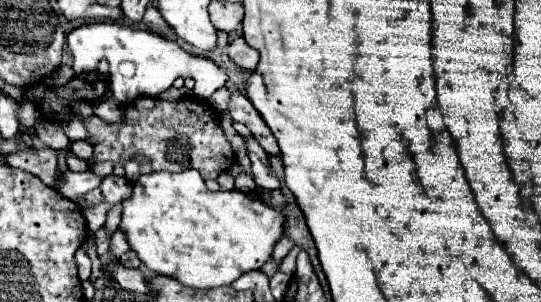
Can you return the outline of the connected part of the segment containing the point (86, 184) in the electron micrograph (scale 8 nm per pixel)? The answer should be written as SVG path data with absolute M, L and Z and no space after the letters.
M65 170L65 172L57 172L57 186L55 186L55 190L61 196L65 196L67 200L77 202L79 196L83 196L89 190L97 188L99 182L101 182L101 176L95 176L91 170L85 170L85 172Z

